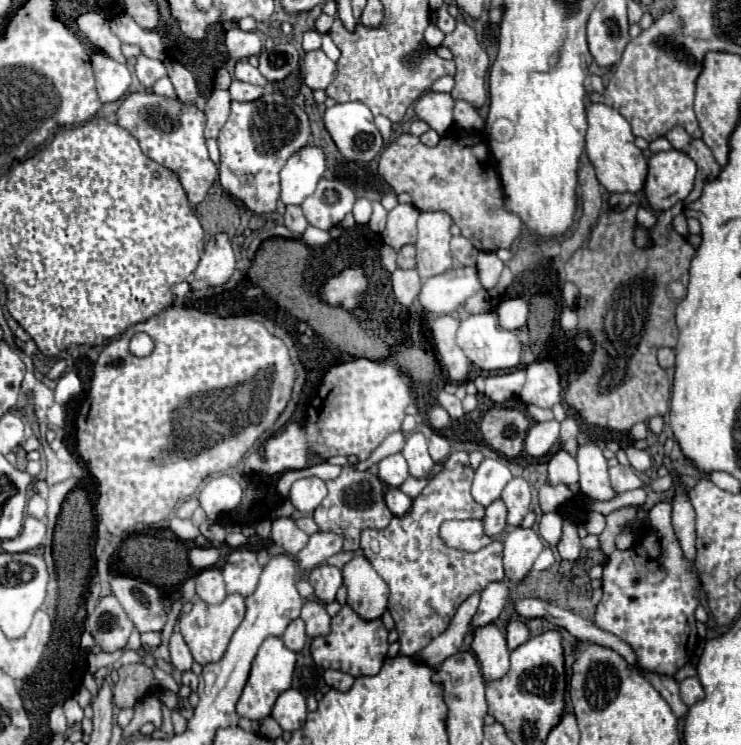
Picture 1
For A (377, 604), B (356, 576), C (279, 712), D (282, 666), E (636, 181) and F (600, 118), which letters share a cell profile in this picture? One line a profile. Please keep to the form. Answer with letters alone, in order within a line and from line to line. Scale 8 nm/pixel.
A B
C
D
E F

